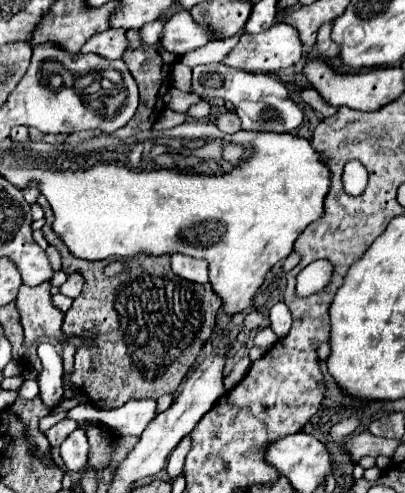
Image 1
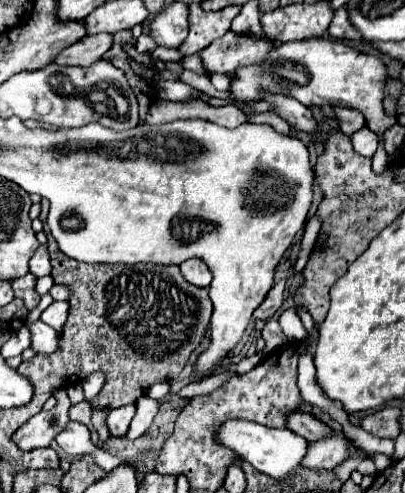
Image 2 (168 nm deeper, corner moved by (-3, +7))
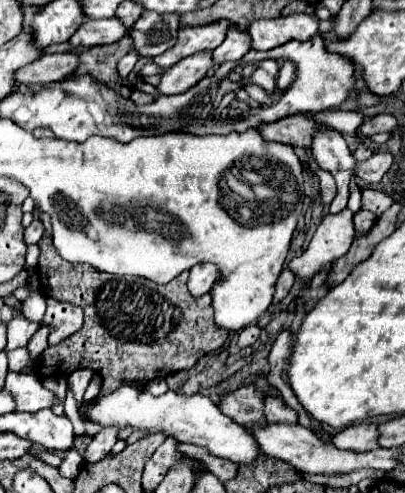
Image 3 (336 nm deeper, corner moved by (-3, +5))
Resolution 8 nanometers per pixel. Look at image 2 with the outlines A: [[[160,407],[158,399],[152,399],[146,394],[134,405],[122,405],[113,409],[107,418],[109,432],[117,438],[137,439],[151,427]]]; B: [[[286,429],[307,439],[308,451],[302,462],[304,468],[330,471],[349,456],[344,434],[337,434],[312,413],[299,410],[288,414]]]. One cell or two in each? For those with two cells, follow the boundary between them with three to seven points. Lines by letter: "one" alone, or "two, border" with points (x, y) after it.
A: two, border (136, 404), (135, 412), (123, 436)
B: two, border (336, 433), (329, 437), (322, 437), (308, 442)

